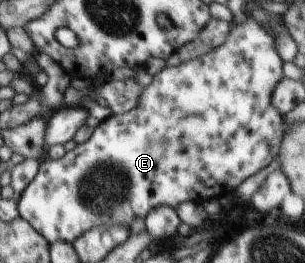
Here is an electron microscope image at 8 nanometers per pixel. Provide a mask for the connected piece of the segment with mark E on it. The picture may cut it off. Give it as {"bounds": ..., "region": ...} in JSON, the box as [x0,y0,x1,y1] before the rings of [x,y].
{"bounds":[17,18,285,244],"region":[[[246,18],[242,22],[234,22],[231,26],[227,42],[210,51],[207,55],[183,62],[175,67],[166,67],[162,72],[154,76],[154,80],[144,90],[140,90],[139,104],[132,110],[122,115],[112,115],[95,128],[92,136],[85,142],[77,145],[73,150],[66,151],[65,156],[58,160],[44,158],[40,161],[39,171],[34,180],[22,191],[17,200],[19,216],[32,225],[46,240],[52,244],[54,241],[66,241],[70,244],[86,231],[94,227],[111,224],[124,225],[130,230],[130,224],[135,218],[146,218],[146,215],[155,206],[170,206],[176,210],[180,203],[202,203],[204,200],[222,198],[226,194],[234,194],[234,191],[246,178],[254,176],[262,168],[266,168],[274,160],[281,147],[283,133],[285,132],[284,116],[272,104],[272,93],[276,85],[283,79],[283,60],[275,49],[275,33],[271,25],[258,24],[252,18]]]}

